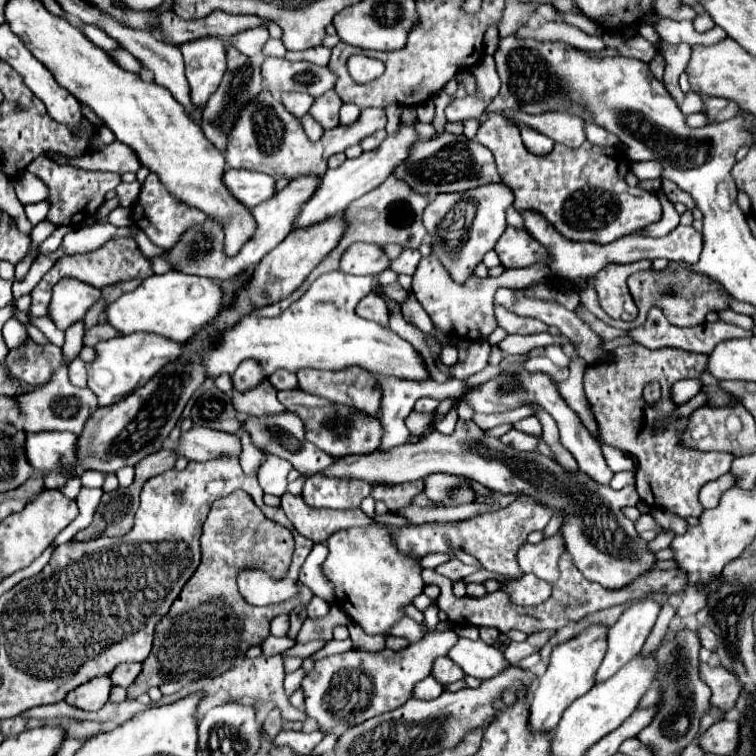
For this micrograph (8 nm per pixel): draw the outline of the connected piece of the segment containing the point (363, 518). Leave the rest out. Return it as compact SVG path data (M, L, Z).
M290 493L282 495L282 509L292 521L296 531L316 543L324 543L332 533L348 527L368 527L376 521L362 509L340 509L340 511L316 511L308 507L300 497Z

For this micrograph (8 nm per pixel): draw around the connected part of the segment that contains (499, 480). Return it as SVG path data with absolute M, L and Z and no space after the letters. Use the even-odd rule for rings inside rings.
M458 419L456 423L456 433L452 437L444 437L440 433L428 433L416 443L404 443L400 447L392 447L392 451L374 451L370 455L346 455L346 457L334 457L334 463L322 471L324 477L336 477L336 479L362 479L368 483L389 482L404 483L415 481L432 475L432 473L454 473L454 475L466 475L490 491L502 491L502 493L516 493L516 495L532 495L540 497L540 503L548 503L552 509L562 509L566 513L566 523L560 527L560 533L564 535L564 545L566 551L572 555L572 561L580 569L580 573L590 579L600 583L604 589L624 589L638 577L646 575L648 571L654 569L654 563L658 561L656 555L650 551L648 541L644 541L630 519L622 515L624 505L636 505L640 497L636 495L636 487L630 483L620 491L614 489L604 489L604 497L592 497L592 479L588 475L578 473L568 473L564 471L556 461L552 461L546 455L538 455L534 451L530 453L520 453L512 451L512 447L502 445L496 437L486 437L480 427L476 427L474 421L464 421Z

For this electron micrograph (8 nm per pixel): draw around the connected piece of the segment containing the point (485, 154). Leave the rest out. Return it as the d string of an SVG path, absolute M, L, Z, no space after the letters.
M440 133L426 141L416 141L410 149L410 157L400 163L394 173L398 181L404 181L412 191L420 195L438 195L452 191L466 191L484 183L498 183L500 175L496 171L494 155L488 147L474 139L454 133Z

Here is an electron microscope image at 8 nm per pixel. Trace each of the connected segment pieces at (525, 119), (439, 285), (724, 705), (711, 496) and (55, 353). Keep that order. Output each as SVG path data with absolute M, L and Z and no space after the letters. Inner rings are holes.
M516 113L516 115L508 115L508 117L520 125L528 125L528 127L552 137L556 143L562 143L566 147L580 147L586 141L584 121L580 117L572 117L572 115L564 115L564 113L544 113L544 115Z
M428 255L428 257L422 257L412 283L414 283L414 289L416 289L414 293L418 295L420 305L432 317L438 329L442 329L444 333L454 333L456 337L462 337L462 339L486 339L498 327L494 319L494 309L492 309L494 293L498 287L511 290L526 289L528 285L546 281L550 277L552 273L544 263L534 263L532 267L524 267L524 269L506 269L500 277L480 279L472 275L464 283L456 283L450 271L440 263L440 259L436 255Z
M702 663L702 679L710 685L712 689L712 699L710 705L720 709L720 711L728 711L734 707L736 695L740 693L740 685L736 683L736 675L730 675L730 671L722 669L722 667L708 667L706 663Z
M726 473L726 475L718 477L716 481L710 481L708 485L704 485L704 487L700 489L700 503L702 503L706 509L716 507L718 501L720 501L720 497L722 497L722 493L728 491L730 487L734 487L734 483L736 483L736 475L734 475L734 473Z
M28 339L28 343L8 353L6 363L12 377L42 387L52 379L54 371L64 365L64 353L56 345L38 345Z

